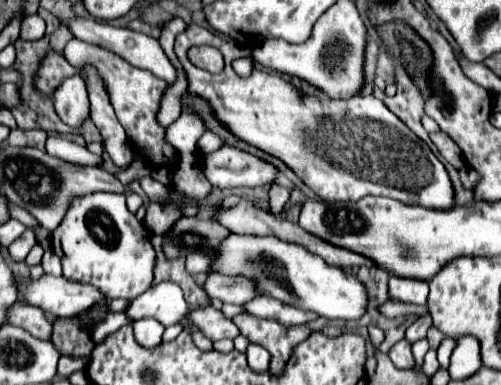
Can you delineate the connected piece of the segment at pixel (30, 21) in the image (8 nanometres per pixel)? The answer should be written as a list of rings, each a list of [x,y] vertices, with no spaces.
[[[24,18],[20,24],[20,38],[22,40],[38,40],[44,36],[46,24],[42,18]]]

